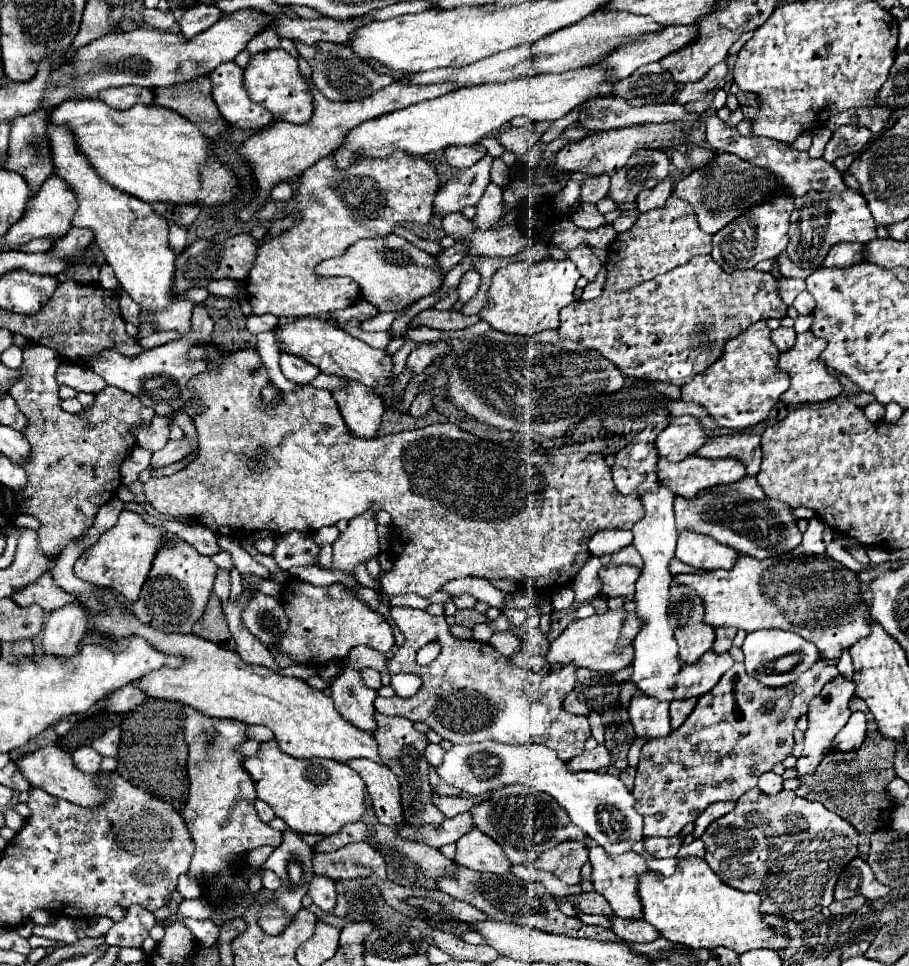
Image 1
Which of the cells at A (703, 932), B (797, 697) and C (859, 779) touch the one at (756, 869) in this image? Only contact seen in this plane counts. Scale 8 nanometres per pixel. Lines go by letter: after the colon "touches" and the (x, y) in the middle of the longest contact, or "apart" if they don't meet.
A: touches (733, 887)
B: touches (746, 792)
C: touches (828, 809)

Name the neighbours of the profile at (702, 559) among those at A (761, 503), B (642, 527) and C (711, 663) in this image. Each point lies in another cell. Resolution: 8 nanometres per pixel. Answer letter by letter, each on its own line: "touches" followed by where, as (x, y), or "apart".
A: touches (712, 537)
B: touches (676, 544)
C: apart

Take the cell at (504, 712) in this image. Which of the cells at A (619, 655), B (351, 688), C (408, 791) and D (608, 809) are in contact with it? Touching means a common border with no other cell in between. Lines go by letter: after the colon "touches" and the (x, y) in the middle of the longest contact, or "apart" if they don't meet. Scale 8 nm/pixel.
A: touches (570, 662)
B: touches (373, 704)
C: touches (394, 715)
D: touches (516, 744)

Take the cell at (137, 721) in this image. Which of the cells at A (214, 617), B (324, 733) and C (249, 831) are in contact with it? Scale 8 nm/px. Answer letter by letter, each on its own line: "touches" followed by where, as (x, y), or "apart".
A: apart
B: touches (168, 699)
C: touches (186, 759)

